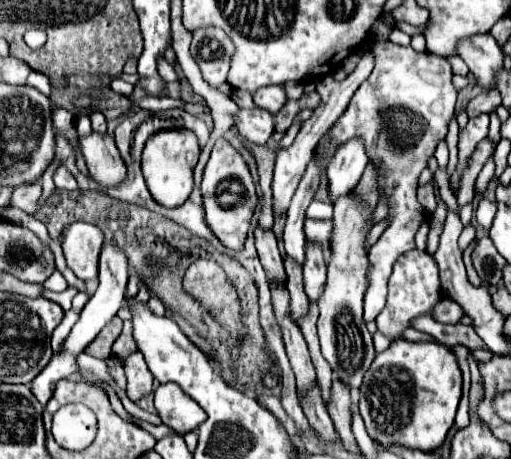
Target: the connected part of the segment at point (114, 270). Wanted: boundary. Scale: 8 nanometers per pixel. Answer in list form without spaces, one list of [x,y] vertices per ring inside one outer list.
[[[105,244],[103,250],[101,250],[101,258],[99,258],[99,286],[95,290],[95,294],[89,298],[89,302],[85,304],[85,308],[81,310],[81,316],[77,320],[77,324],[73,326],[71,334],[65,338],[65,342],[61,344],[61,350],[57,354],[53,354],[51,362],[33,378],[33,384],[31,384],[31,392],[33,396],[45,406],[49,402],[49,398],[53,396],[53,388],[57,384],[57,380],[61,378],[67,378],[69,374],[75,374],[77,372],[77,356],[81,352],[85,352],[85,346],[97,338],[97,334],[103,330],[103,326],[109,324],[109,320],[119,312],[119,308],[123,306],[125,302],[125,286],[127,286],[127,274],[129,270],[129,264],[127,264],[127,258],[125,254],[117,248],[117,246],[111,246],[111,244]]]

